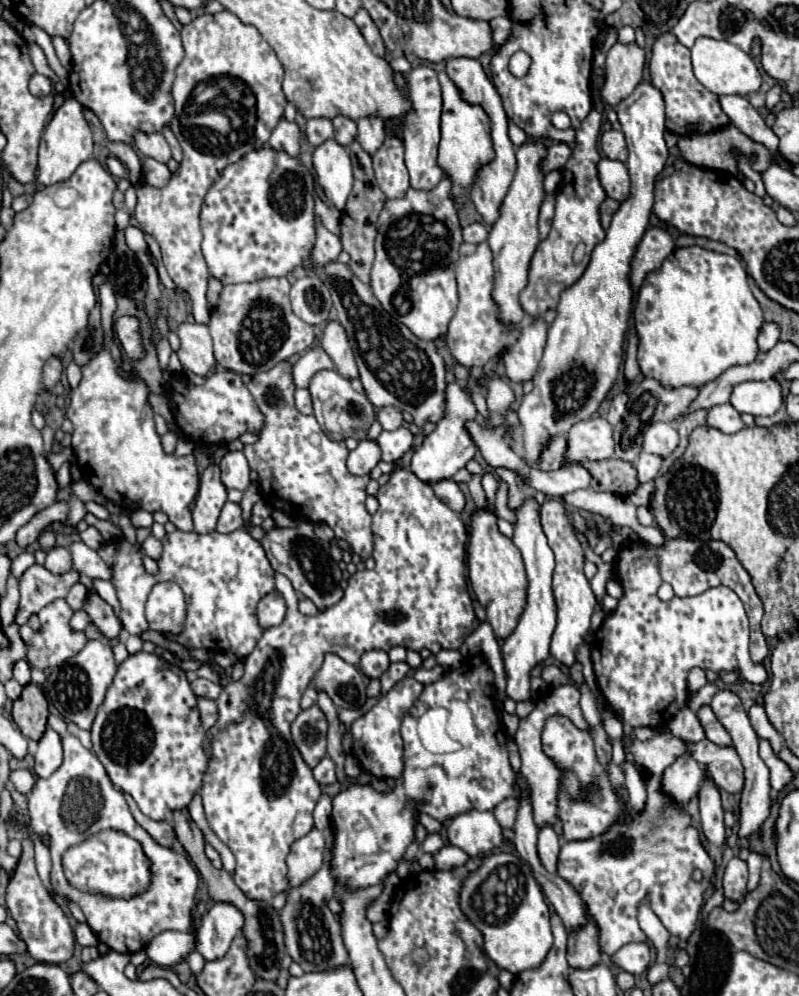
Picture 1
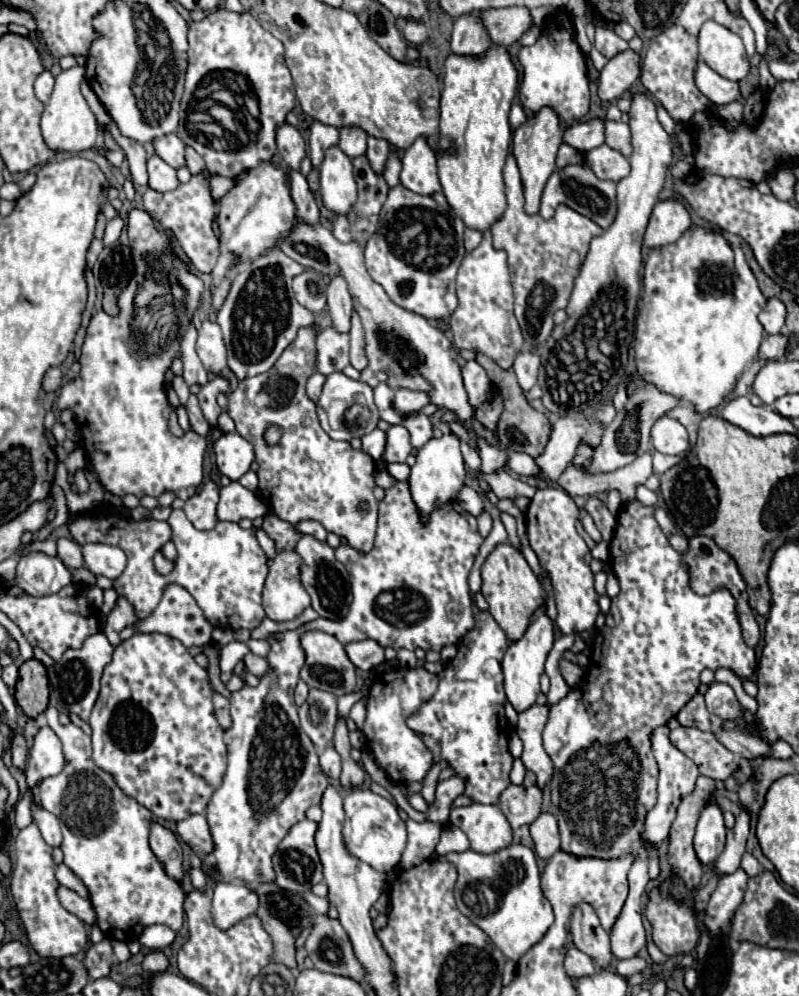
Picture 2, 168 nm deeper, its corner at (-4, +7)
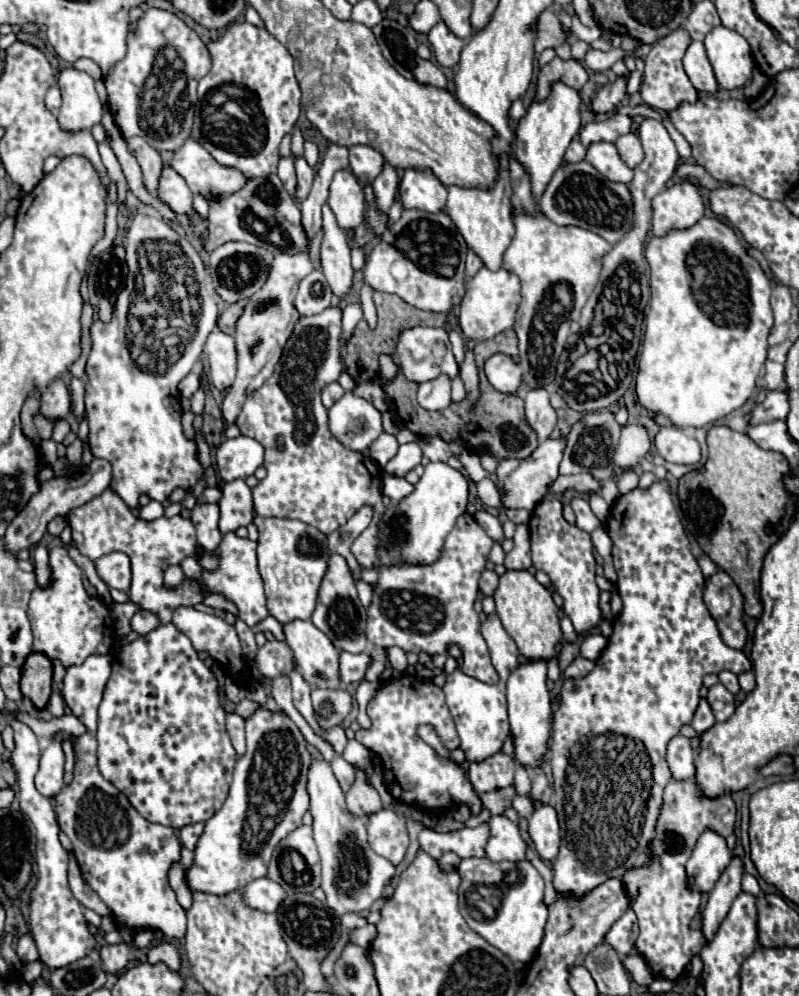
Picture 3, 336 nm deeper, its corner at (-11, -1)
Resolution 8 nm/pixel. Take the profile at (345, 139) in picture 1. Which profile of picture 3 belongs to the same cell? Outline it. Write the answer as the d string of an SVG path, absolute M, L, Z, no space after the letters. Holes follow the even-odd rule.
M354 145L350 147L350 169L358 177L360 183L372 183L380 171L384 169L384 157L368 147L368 145Z

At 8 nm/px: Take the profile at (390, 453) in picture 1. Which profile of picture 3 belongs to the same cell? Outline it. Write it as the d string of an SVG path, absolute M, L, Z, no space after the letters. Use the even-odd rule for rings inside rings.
M406 443L400 445L398 453L388 461L384 471L394 477L404 477L410 469L420 465L420 459L422 459L422 449L418 447L418 443Z

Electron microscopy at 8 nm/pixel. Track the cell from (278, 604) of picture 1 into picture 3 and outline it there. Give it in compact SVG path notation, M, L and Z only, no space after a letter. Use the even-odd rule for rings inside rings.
M254 517L252 523L258 529L258 571L264 581L266 605L268 613L276 617L280 623L288 623L292 619L310 619L316 601L318 589L328 569L328 537L298 519L270 519L270 517ZM310 551L316 551L312 555Z

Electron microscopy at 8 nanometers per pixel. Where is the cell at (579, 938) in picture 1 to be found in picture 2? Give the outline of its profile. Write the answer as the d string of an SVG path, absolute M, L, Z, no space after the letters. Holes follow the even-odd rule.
M567 949L567 957L565 957L565 971L569 977L577 979L577 977L587 977L593 975L597 971L593 959L589 959L589 955L585 955L583 951L577 949Z

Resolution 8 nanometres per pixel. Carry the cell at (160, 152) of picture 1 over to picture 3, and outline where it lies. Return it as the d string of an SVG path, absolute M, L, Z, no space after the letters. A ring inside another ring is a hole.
M188 139L184 147L174 153L170 165L186 179L192 193L202 195L206 201L224 199L240 191L240 187L244 187L248 181L234 167L216 163L216 159L212 159L212 155L208 155L208 151L194 139Z

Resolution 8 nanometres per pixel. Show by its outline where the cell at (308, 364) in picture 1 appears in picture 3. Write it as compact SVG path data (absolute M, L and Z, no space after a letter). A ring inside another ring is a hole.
M354 301L354 303L348 303L344 307L344 317L342 317L342 327L344 327L344 335L342 335L342 345L348 341L348 337L352 335L356 323L362 319L362 305L360 301Z

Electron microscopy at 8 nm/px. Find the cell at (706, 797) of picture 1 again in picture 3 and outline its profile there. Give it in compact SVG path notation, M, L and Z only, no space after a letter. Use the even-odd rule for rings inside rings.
M704 831L696 843L692 857L686 863L688 885L694 891L710 893L722 871L728 867L732 855L724 837L714 831Z

